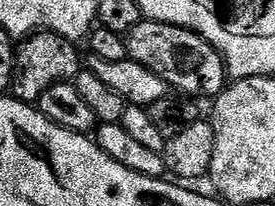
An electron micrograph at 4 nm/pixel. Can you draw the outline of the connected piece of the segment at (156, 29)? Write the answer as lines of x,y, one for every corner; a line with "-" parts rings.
143,18
136,29
125,35
127,60
136,65
144,65
156,77
166,82
167,88
176,90
186,97
199,97
203,95
207,101
213,101
226,90
228,76
226,62
222,54
212,46
204,37
195,31
184,29
180,25
168,25
155,19

